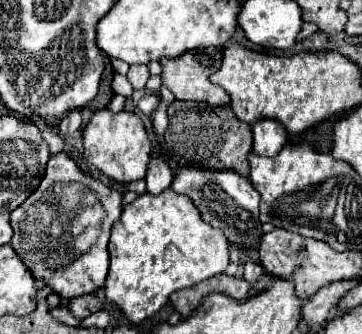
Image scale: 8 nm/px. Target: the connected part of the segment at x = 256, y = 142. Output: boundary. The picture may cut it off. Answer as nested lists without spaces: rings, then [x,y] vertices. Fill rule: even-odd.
[[[259,120],[251,126],[253,130],[253,152],[263,156],[275,156],[287,142],[285,128],[275,120]]]

